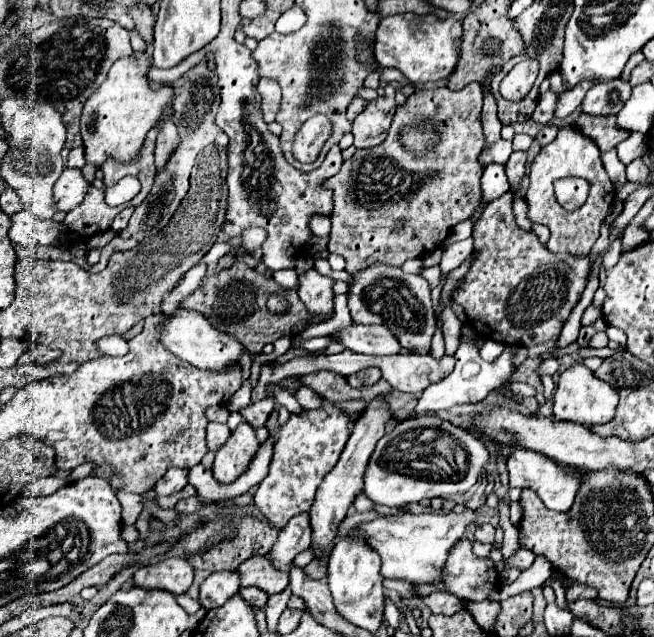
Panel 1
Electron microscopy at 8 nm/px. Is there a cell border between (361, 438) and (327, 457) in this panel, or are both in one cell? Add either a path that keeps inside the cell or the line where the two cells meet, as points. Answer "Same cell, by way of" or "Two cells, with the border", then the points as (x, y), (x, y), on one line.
Two cells, with the border (309, 512), (314, 504), (316, 493), (322, 481), (340, 460), (340, 455), (350, 438), (354, 421)

